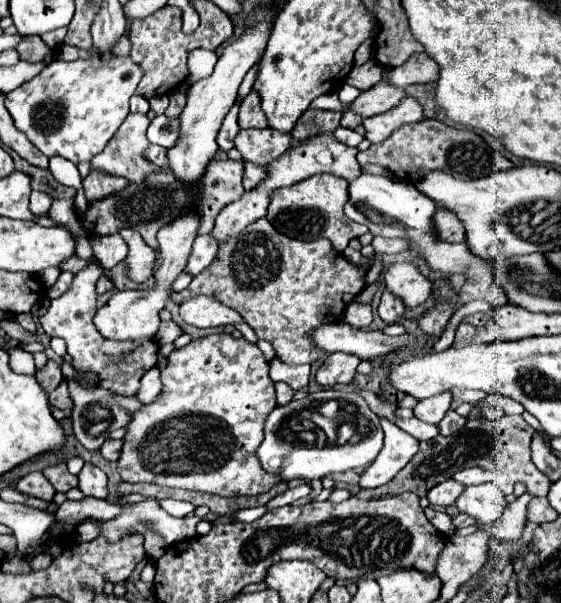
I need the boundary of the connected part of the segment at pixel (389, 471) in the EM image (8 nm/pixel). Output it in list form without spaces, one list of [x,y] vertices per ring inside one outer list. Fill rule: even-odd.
[[[381,418],[381,428],[385,432],[385,446],[375,462],[369,464],[361,474],[361,488],[377,488],[387,484],[417,454],[419,442],[413,436],[409,436],[385,418]]]

